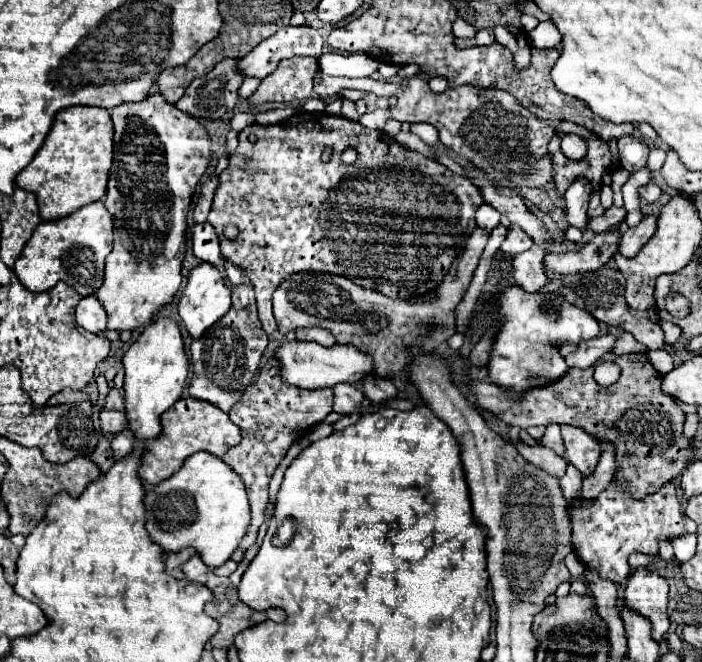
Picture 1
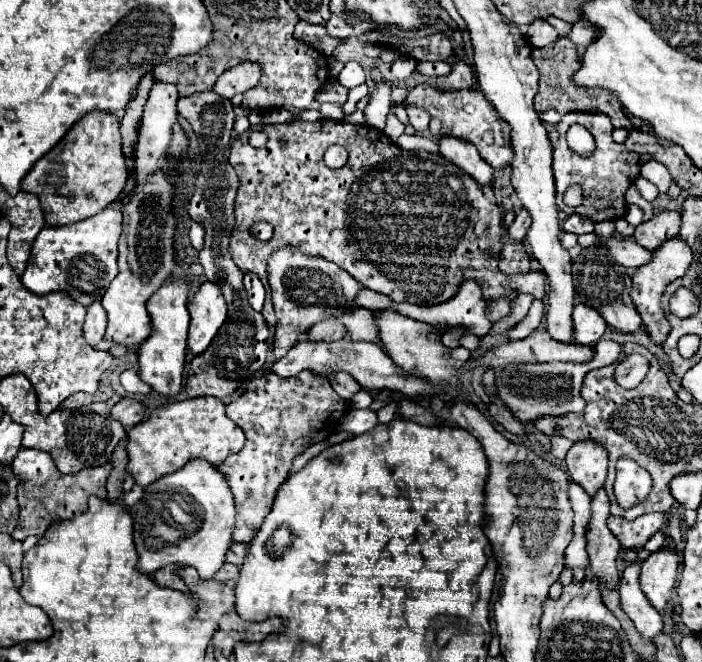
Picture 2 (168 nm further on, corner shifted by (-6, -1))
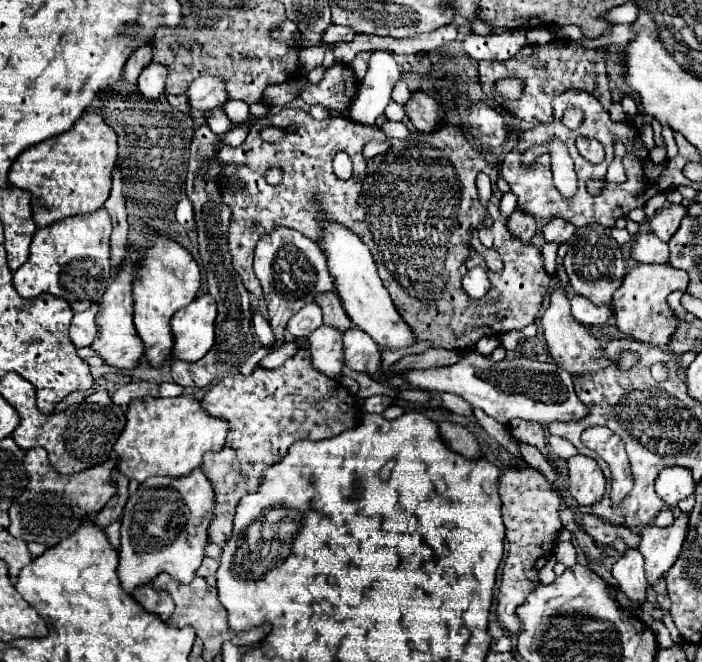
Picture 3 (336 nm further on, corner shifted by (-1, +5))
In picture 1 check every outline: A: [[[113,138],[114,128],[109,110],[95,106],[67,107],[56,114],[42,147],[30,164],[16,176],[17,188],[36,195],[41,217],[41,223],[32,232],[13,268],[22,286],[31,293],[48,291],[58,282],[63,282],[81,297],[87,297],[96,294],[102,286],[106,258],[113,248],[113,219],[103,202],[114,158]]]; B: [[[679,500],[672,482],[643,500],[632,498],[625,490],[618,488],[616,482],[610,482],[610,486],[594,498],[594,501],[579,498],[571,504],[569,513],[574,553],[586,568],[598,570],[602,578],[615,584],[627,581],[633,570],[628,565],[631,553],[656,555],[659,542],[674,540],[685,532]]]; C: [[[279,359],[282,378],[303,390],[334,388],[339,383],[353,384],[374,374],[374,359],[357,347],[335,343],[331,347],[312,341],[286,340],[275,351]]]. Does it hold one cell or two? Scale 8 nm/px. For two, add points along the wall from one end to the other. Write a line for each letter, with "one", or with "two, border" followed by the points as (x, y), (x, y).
A: two, border (102, 200), (90, 202), (60, 218), (41, 220)
B: one
C: one

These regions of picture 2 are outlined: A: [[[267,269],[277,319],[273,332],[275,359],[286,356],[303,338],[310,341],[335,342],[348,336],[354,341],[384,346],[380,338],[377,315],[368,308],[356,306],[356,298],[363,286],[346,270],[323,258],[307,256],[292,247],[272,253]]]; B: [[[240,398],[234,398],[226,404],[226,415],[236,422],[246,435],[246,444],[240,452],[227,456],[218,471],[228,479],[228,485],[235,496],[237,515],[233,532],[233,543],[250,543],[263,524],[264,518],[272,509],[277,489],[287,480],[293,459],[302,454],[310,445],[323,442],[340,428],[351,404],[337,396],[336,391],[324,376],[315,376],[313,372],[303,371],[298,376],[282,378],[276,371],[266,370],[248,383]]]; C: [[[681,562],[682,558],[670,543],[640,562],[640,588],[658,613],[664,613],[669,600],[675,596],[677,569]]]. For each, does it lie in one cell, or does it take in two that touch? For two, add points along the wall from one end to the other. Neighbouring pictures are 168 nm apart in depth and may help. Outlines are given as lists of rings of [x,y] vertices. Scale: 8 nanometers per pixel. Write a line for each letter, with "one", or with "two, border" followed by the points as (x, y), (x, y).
A: two, border (347, 335), (345, 328), (338, 321), (323, 319), (317, 321), (306, 332), (306, 337)
B: one
C: one

